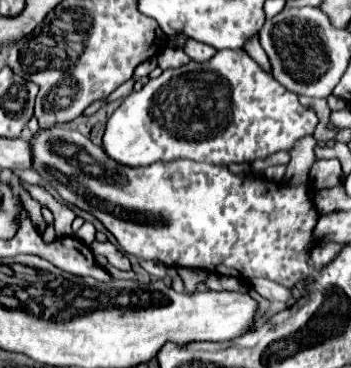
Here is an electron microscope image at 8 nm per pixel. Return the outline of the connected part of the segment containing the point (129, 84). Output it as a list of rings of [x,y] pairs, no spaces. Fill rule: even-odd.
[[[133,78],[126,81],[124,84],[118,87],[118,90],[116,90],[114,94],[110,94],[110,96],[108,96],[104,102],[114,102],[114,100],[118,100],[118,98],[125,98],[133,91],[134,83],[135,81]]]

